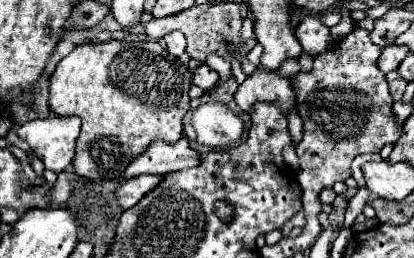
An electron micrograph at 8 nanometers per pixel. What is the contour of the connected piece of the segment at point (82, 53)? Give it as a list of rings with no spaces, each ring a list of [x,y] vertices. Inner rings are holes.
[[[109,40],[107,44],[83,44],[65,56],[49,80],[49,108],[57,116],[79,116],[83,120],[73,158],[73,172],[89,180],[121,178],[133,158],[143,154],[153,140],[175,144],[183,136],[183,116],[189,110],[189,88],[193,72],[167,52],[159,42]]]

